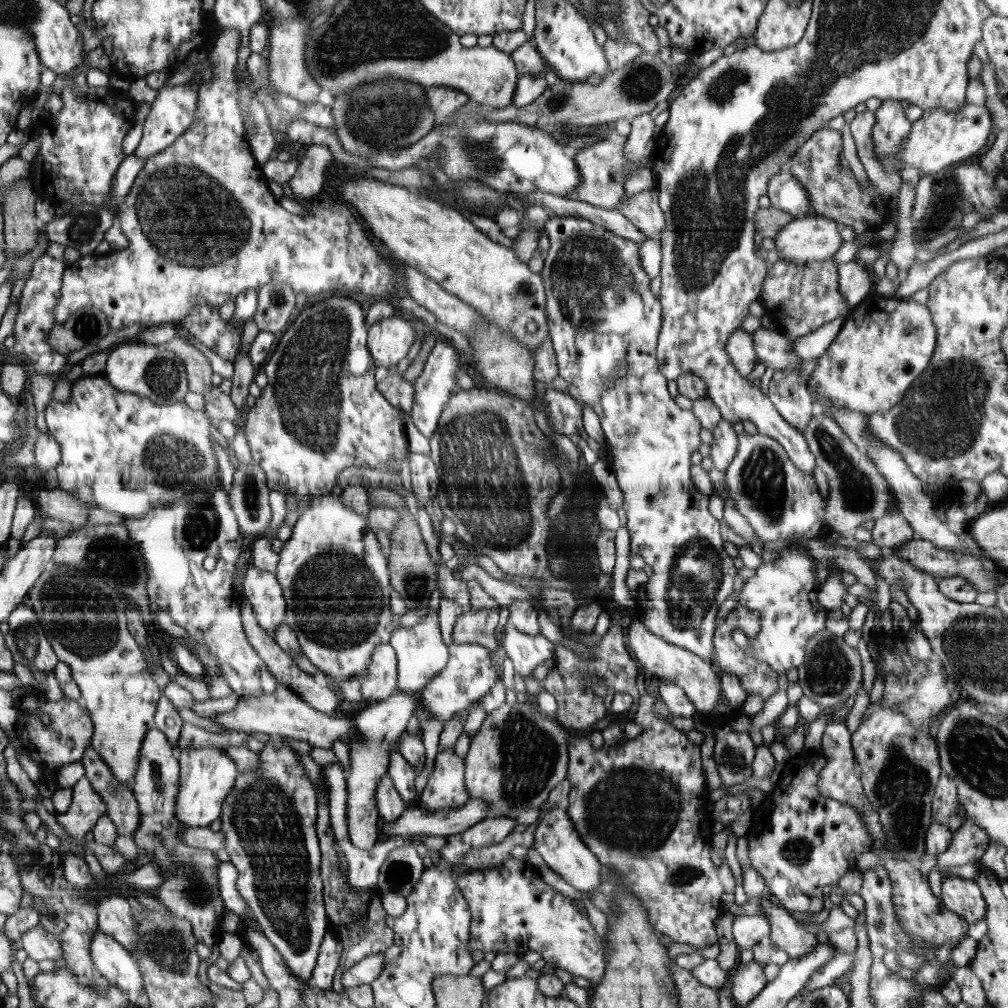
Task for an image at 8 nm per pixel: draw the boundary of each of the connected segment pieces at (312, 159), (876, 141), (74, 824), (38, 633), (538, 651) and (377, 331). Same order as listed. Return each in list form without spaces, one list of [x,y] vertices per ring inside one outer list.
[[[310,145],[289,182],[292,192],[300,201],[310,201],[323,192],[323,176],[334,163],[332,158],[326,146]]]
[[[885,100],[875,112],[875,123],[872,132],[872,146],[876,160],[882,164],[886,174],[899,174],[904,170],[900,161],[902,144],[912,130],[900,101]]]
[[[82,777],[73,787],[72,803],[65,813],[56,813],[56,822],[68,836],[78,842],[94,827],[100,816],[107,815],[107,805],[102,795],[91,785],[90,779]]]
[[[22,602],[19,607],[12,610],[11,616],[8,619],[10,624],[10,632],[5,636],[5,644],[13,656],[13,662],[19,662],[33,672],[36,668],[39,672],[53,672],[59,662],[59,658],[54,654],[50,642],[46,638],[46,634],[42,626],[37,622],[38,616],[34,616],[34,610],[28,602]]]
[[[510,622],[506,624],[503,650],[514,663],[514,671],[523,679],[532,675],[532,671],[548,658],[555,658],[555,645],[542,635],[529,636],[519,632]]]
[[[392,315],[368,328],[367,346],[376,365],[386,367],[398,364],[414,345],[416,329],[410,322]]]

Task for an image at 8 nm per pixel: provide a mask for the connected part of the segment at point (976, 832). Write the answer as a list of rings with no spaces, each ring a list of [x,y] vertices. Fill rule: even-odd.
[[[967,816],[967,820],[953,833],[947,851],[937,855],[938,870],[943,877],[953,876],[948,866],[976,865],[988,848],[989,841],[988,833],[982,830],[971,816]]]

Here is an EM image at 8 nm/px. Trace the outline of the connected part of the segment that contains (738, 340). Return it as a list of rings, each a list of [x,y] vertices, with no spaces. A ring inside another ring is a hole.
[[[742,328],[732,333],[726,343],[726,352],[743,377],[748,376],[759,361],[754,350],[753,336]]]

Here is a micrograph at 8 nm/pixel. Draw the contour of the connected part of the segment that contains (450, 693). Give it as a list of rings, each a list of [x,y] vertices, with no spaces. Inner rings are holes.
[[[452,643],[447,648],[449,651],[448,665],[418,693],[419,706],[436,715],[442,724],[450,720],[459,710],[466,709],[477,702],[502,678],[500,668],[492,664],[492,658],[490,658],[492,654],[487,647]]]

